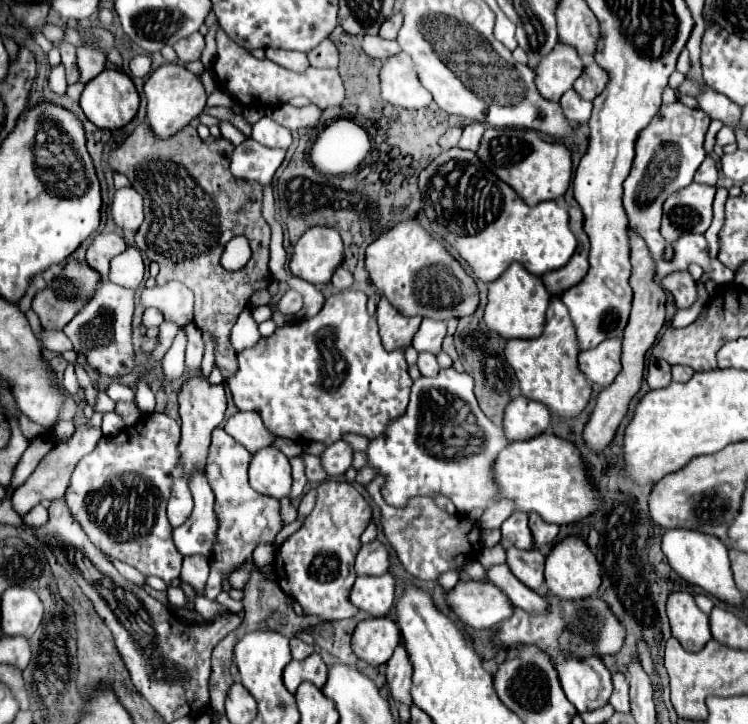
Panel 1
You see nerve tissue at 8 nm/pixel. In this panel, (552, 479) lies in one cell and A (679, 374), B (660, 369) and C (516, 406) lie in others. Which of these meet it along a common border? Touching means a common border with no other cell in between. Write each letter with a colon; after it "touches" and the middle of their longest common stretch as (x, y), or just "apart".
A: apart
B: apart
C: touches (529, 438)

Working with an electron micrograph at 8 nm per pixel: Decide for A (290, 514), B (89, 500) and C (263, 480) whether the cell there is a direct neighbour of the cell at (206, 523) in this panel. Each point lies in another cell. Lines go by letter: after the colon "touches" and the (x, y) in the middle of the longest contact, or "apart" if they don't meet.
A: apart
B: touches (174, 544)
C: apart

